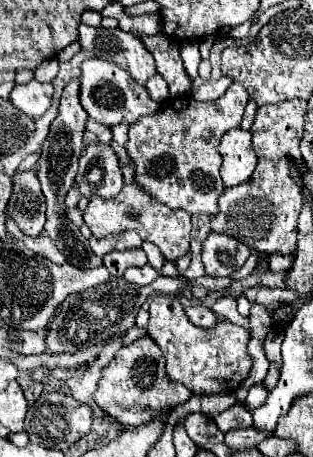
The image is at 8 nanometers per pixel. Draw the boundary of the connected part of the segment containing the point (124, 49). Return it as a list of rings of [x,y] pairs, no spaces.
[[[79,24],[79,44],[81,48],[95,52],[97,58],[109,60],[121,68],[125,68],[131,78],[145,86],[147,80],[157,72],[153,64],[153,56],[145,50],[141,40],[137,36],[123,32],[121,28],[89,28],[85,24]]]

